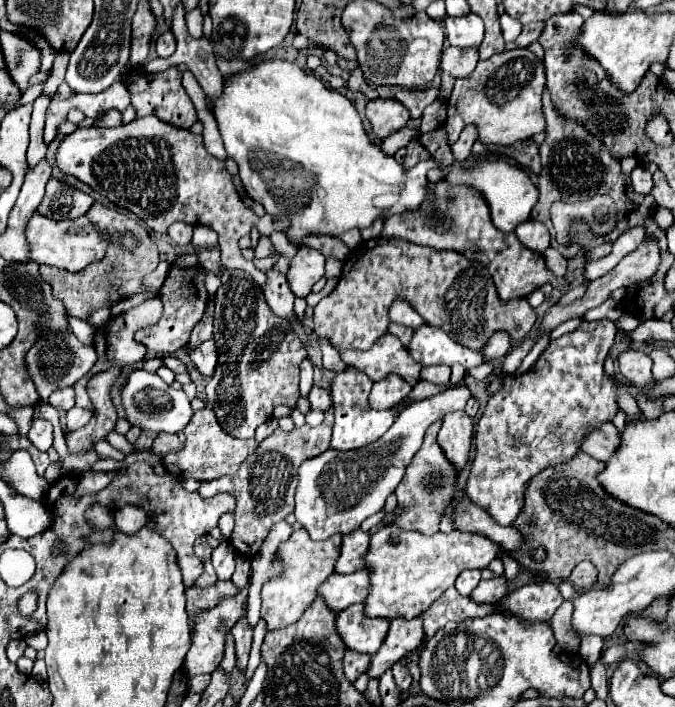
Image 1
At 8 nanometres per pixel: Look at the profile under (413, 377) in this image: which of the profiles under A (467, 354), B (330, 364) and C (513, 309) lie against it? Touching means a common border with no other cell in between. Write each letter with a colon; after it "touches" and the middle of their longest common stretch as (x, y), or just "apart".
A: touches (412, 356)
B: touches (341, 358)
C: touches (363, 350)

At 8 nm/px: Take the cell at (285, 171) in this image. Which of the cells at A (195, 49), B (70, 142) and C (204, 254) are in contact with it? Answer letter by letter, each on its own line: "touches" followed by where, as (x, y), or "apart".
A: touches (221, 90)
B: touches (285, 215)
C: apart

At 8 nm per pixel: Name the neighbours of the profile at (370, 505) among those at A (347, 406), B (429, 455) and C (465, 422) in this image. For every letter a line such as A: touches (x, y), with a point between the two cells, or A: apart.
A: touches (367, 444)
B: touches (414, 453)
C: touches (451, 411)

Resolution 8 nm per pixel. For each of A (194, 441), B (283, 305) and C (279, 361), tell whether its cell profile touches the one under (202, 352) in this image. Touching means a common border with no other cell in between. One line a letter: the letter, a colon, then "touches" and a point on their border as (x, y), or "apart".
A: apart
B: apart
C: touches (217, 357)

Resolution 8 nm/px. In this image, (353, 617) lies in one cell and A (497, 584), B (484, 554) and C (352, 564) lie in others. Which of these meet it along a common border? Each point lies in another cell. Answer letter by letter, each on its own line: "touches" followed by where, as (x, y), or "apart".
A: apart
B: touches (371, 616)
C: apart

